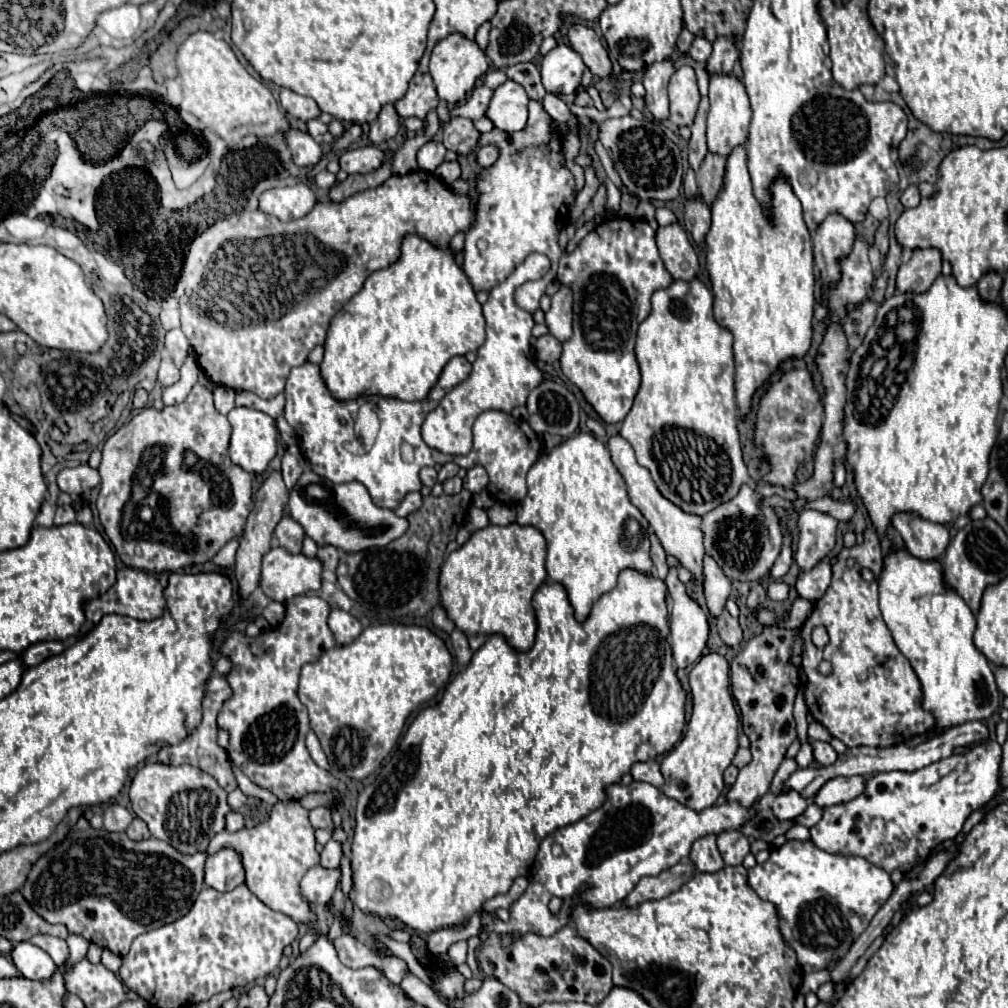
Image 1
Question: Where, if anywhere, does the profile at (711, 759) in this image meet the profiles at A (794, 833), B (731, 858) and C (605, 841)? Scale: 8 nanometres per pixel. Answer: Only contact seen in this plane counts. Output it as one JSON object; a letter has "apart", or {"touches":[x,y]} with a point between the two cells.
{"A":"apart","B":"apart","C":{"touches":[684,803]}}

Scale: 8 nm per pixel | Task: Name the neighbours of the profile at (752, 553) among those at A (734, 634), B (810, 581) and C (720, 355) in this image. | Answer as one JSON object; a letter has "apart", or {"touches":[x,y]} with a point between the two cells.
{"A":"apart","B":"apart","C":{"touches":[725,501]}}

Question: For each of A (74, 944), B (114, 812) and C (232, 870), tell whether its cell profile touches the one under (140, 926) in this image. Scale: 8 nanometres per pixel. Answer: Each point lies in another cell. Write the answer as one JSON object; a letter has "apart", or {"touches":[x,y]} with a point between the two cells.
{"A":{"touches":[81,935]},"B":{"touches":[113,831]},"C":{"touches":[204,870]}}

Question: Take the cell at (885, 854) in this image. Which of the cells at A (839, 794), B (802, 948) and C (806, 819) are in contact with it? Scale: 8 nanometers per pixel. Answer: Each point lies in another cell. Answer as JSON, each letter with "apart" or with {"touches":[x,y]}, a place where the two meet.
{"A":{"touches":[850,799]},"B":{"touches":[849,855]},"C":{"touches":[818,821]}}

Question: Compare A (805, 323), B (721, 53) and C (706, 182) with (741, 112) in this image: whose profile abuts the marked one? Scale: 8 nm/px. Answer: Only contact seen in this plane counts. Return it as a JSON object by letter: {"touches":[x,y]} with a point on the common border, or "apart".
{"A":{"touches":[733,148]},"B":{"touches":[719,73]},"C":{"touches":[717,153]}}

